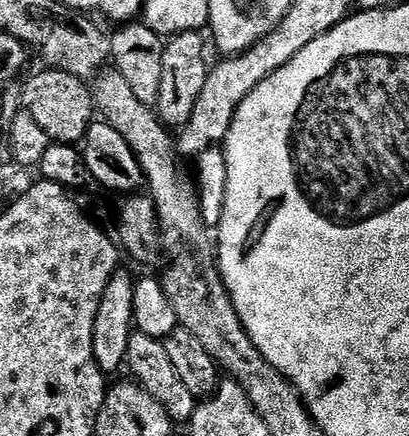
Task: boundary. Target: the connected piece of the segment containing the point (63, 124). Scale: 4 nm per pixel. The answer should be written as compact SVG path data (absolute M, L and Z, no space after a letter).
M44 68L27 86L22 86L22 108L32 117L38 132L48 142L57 145L78 146L88 129L92 128L91 117L96 116L92 90L82 76L65 71Z

